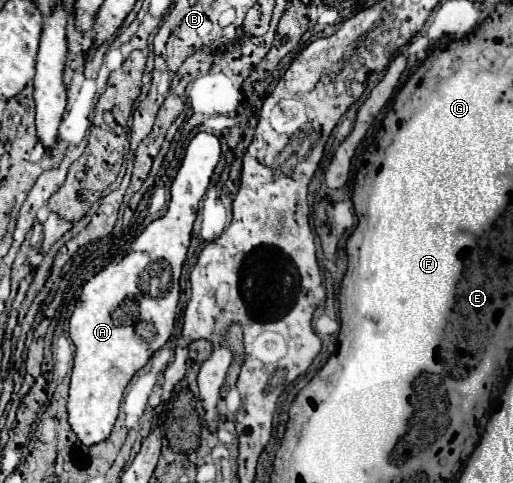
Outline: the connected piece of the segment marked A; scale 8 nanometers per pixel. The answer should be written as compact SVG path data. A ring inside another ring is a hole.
M199 132L189 142L183 164L171 184L167 214L153 220L135 238L123 260L109 262L83 286L69 320L69 334L75 344L75 366L67 410L69 424L85 446L109 436L125 386L173 332L179 304L179 276L187 256L191 228L219 156L219 138L209 132Z

